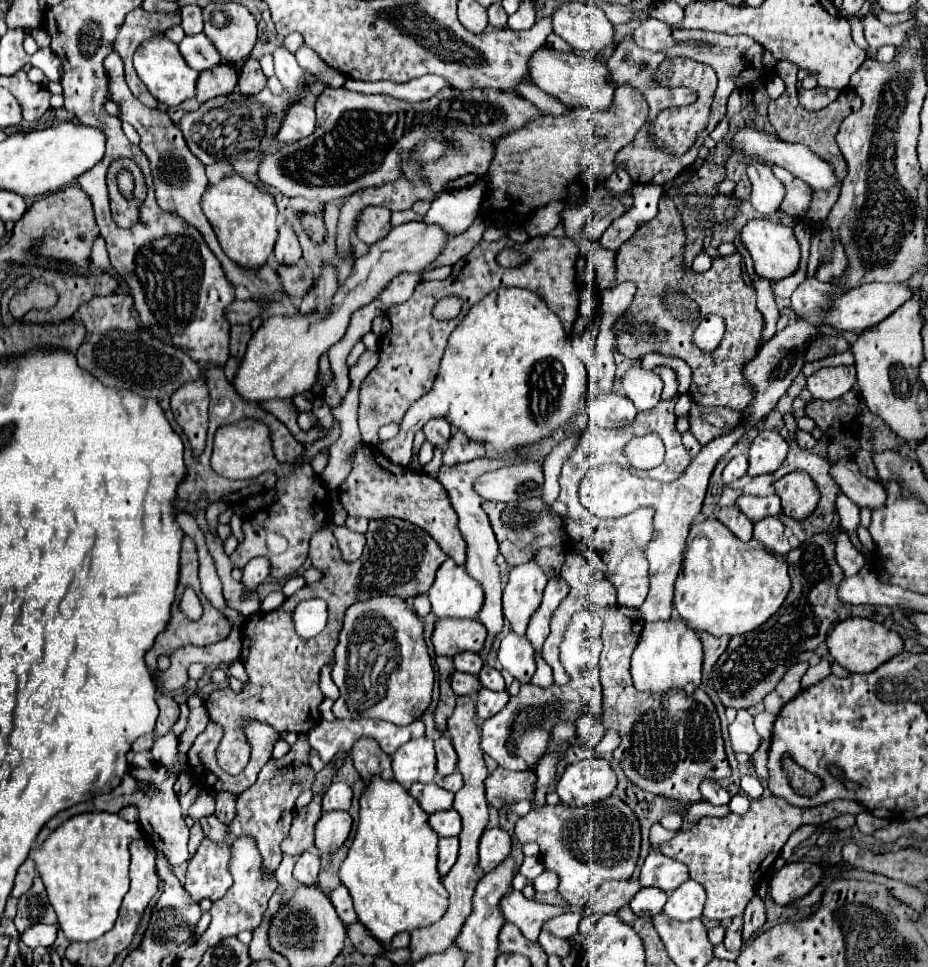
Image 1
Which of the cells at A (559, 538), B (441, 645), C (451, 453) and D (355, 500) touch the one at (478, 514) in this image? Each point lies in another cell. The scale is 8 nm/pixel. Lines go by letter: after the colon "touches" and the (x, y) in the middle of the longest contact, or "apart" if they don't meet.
A: touches (491, 526)
B: touches (486, 633)
C: touches (464, 462)
D: touches (457, 517)

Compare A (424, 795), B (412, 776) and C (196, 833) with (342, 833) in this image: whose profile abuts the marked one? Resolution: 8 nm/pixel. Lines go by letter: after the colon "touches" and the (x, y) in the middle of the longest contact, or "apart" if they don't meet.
A: apart
B: apart
C: apart

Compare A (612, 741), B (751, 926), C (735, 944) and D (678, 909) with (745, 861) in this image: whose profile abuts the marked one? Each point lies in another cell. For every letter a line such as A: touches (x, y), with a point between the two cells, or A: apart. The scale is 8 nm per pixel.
A: apart
B: touches (747, 904)
C: touches (734, 917)
D: touches (704, 890)

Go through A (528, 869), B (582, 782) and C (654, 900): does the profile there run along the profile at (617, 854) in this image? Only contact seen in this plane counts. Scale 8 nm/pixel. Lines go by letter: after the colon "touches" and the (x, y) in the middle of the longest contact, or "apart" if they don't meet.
A: touches (542, 861)
B: touches (574, 806)
C: apart

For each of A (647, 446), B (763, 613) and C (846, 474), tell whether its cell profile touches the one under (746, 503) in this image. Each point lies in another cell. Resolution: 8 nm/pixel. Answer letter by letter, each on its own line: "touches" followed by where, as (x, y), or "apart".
A: apart
B: apart
C: apart

